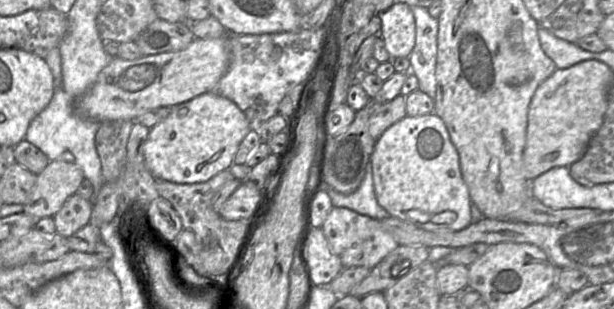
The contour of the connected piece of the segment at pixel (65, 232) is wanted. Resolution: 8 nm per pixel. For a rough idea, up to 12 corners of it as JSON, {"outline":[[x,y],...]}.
{"outline":[[72,195],[53,216],[68,238],[90,221],[92,204]]}

